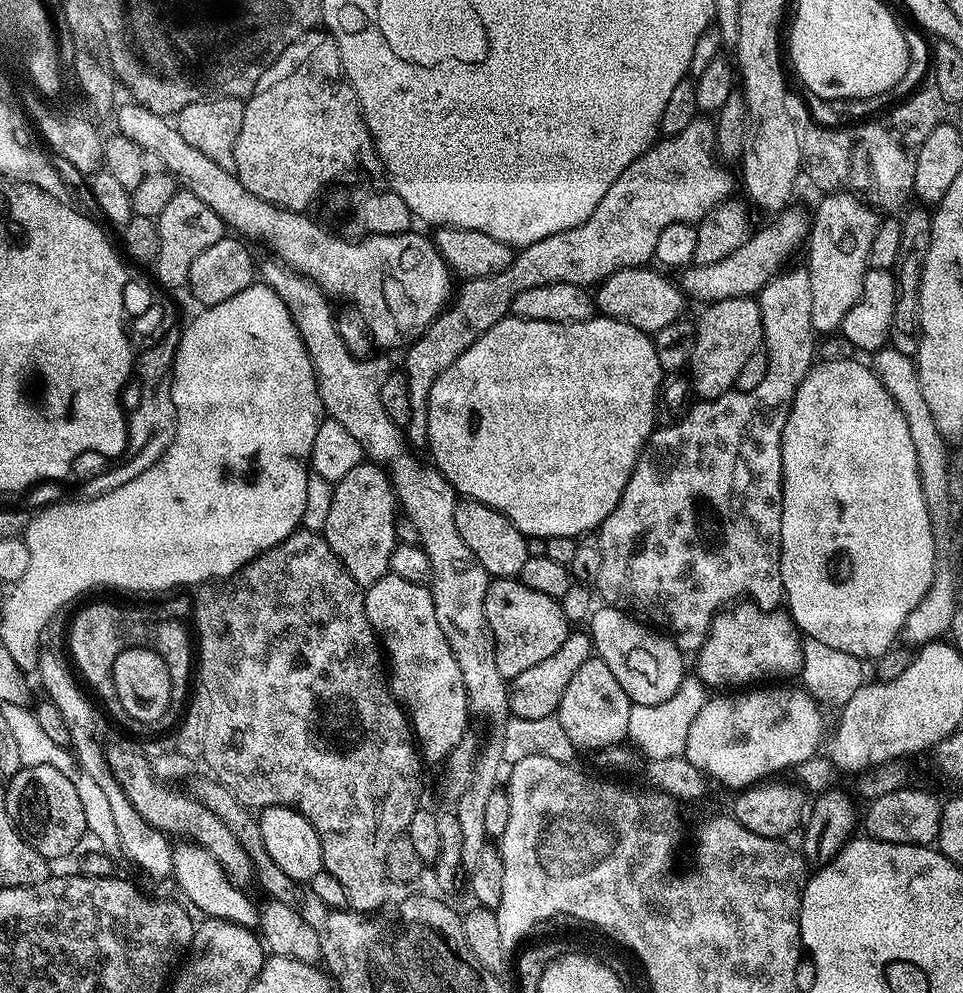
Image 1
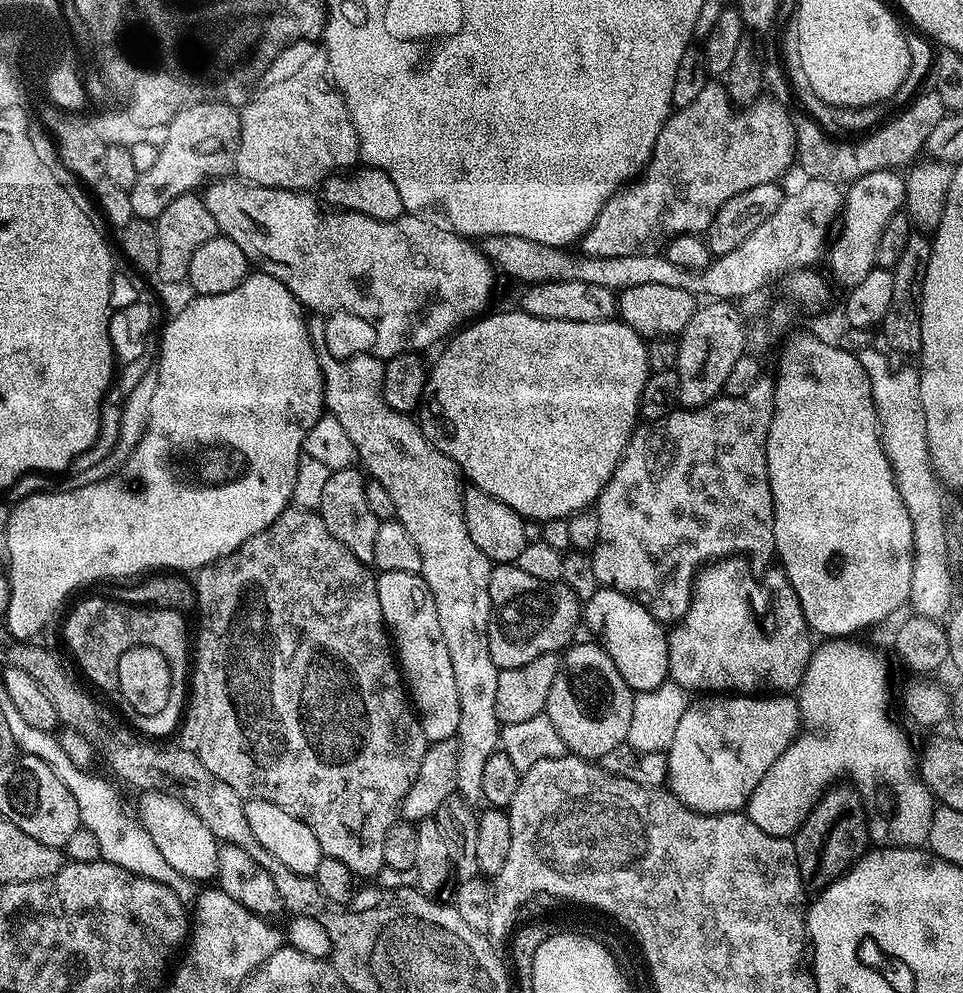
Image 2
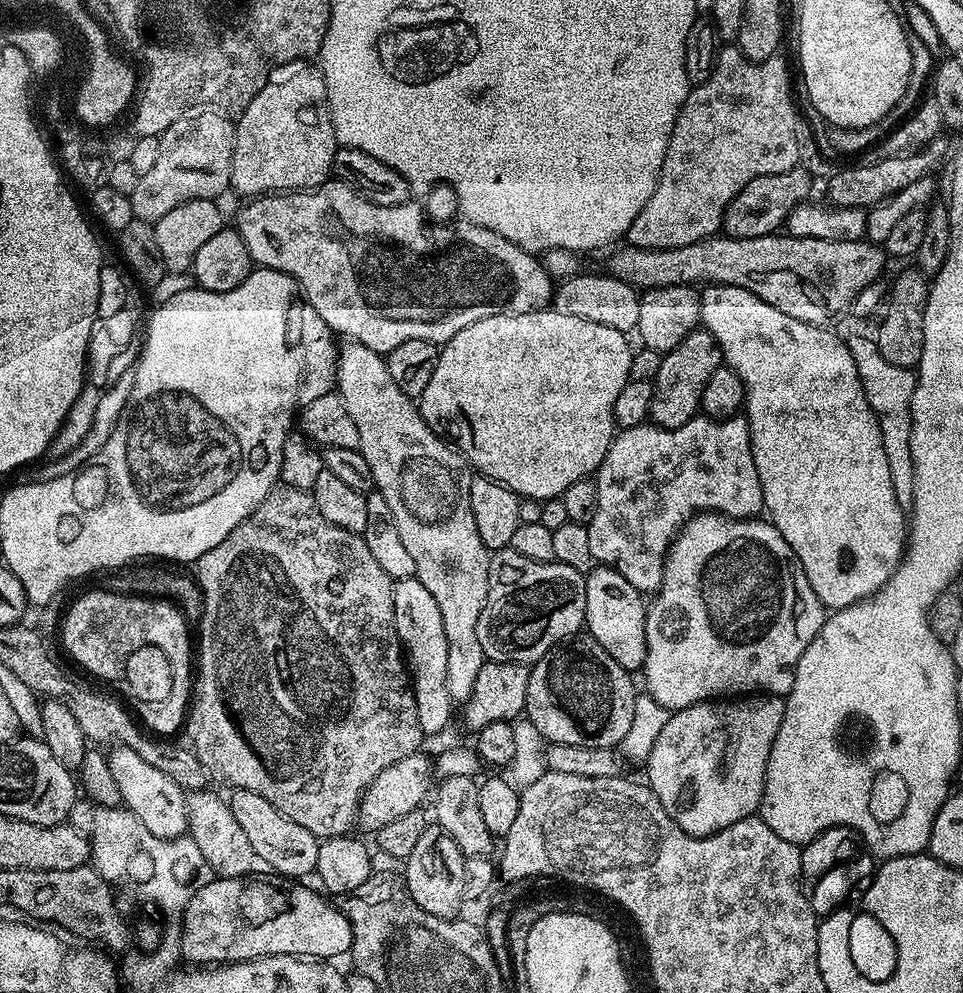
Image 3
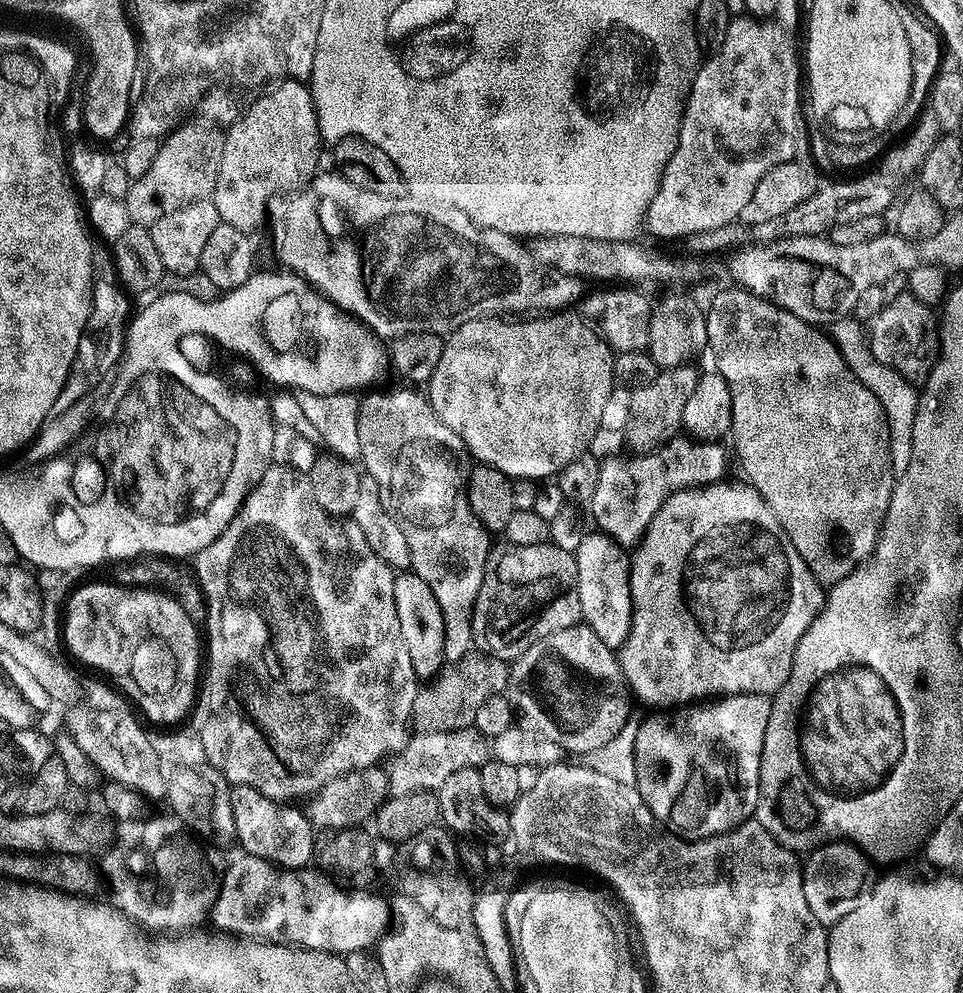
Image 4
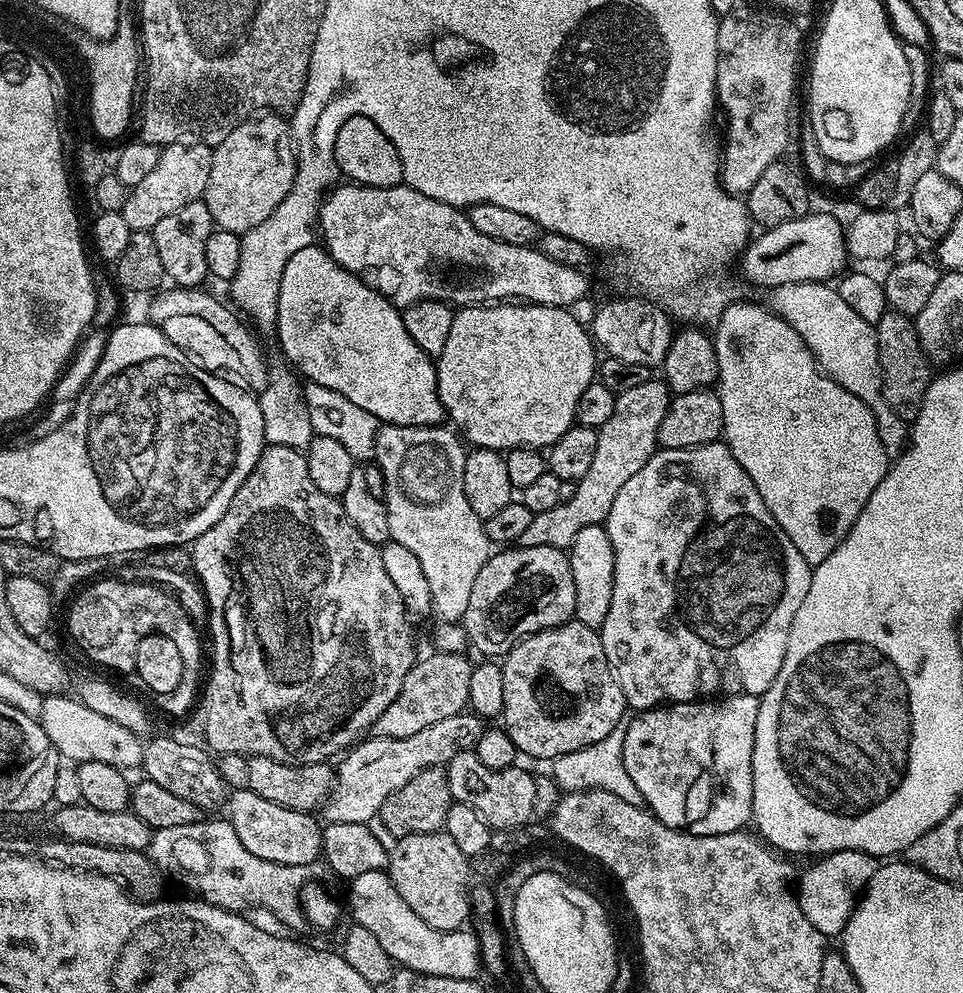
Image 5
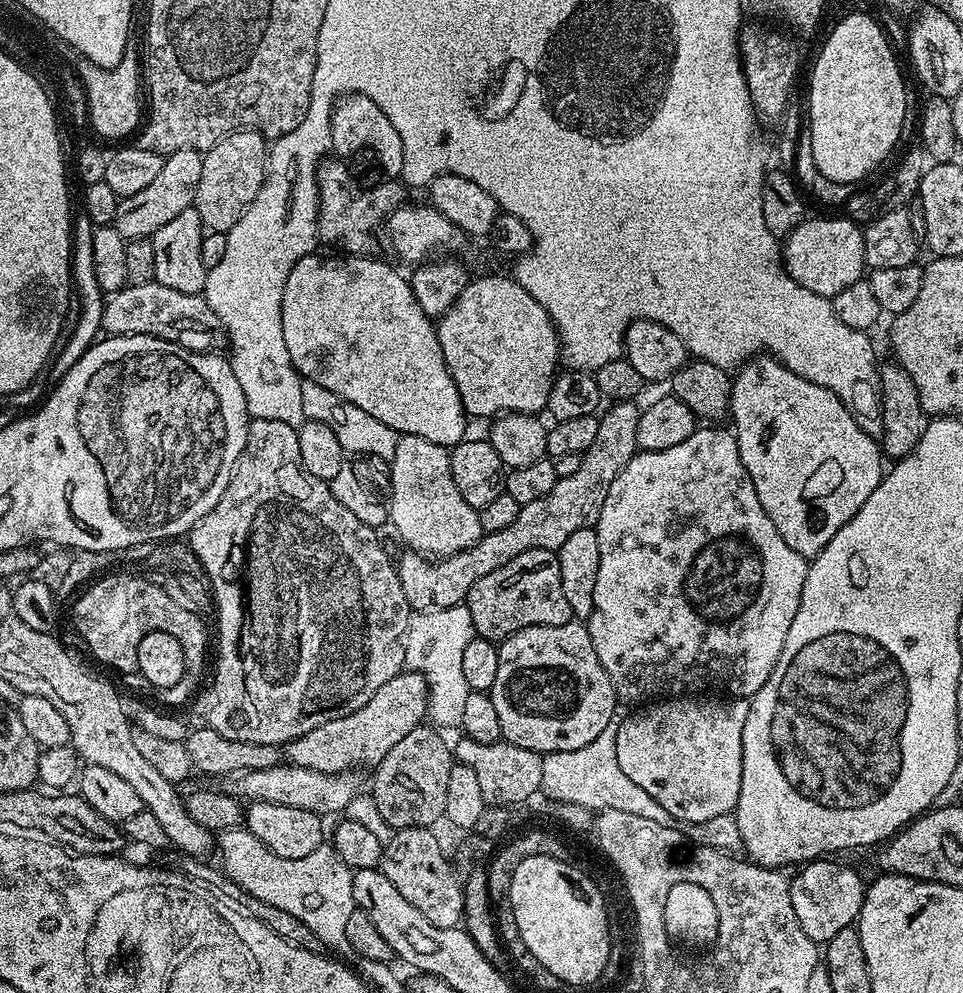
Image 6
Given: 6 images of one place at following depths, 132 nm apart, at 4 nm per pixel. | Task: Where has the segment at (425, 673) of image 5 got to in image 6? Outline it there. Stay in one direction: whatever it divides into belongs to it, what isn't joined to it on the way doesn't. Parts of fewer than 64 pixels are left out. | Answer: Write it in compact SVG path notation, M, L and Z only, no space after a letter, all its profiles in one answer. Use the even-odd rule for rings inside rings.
M405 670L399 672L386 686L366 702L366 706L354 710L354 714L346 714L346 718L334 718L295 741L295 763L301 768L318 770L322 774L338 774L352 772L359 764L375 766L410 734L410 730L421 727L428 711L430 685L421 672Z

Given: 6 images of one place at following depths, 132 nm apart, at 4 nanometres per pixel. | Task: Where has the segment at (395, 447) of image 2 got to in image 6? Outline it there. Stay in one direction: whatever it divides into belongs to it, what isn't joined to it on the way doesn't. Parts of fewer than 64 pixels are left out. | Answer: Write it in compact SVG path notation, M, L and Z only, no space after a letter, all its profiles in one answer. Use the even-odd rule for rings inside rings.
M401 435L396 442L394 450L394 458L390 462L392 470L392 494L390 497L390 524L396 527L396 532L402 539L408 543L411 551L420 553L425 558L447 558L457 556L460 552L473 548L481 538L480 531L480 513L477 509L470 506L470 502L466 502L466 498L462 498L462 494L458 490L458 486L454 486L454 474L450 470L450 452L449 449L438 446L434 442L426 442L426 438L418 438L417 436Z

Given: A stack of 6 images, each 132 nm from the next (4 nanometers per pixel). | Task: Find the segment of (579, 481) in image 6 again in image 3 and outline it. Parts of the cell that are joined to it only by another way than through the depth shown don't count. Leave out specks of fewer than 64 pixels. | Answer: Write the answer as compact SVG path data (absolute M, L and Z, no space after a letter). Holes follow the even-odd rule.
M697 330L674 346L674 350L663 353L663 358L652 385L650 420L660 428L677 428L693 420L701 411L702 390L710 382L710 374L722 367L722 357L714 337L706 331Z

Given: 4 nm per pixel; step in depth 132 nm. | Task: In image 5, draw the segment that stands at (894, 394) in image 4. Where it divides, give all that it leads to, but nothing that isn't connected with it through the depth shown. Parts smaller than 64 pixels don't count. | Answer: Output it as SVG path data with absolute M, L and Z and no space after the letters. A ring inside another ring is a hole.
M827 283L818 284L784 284L781 288L771 289L771 311L783 318L787 324L794 326L806 342L806 346L816 355L816 363L823 368L825 374L834 382L838 382L850 394L862 398L866 406L876 416L878 438L882 438L882 446L889 457L895 458L904 453L908 443L910 428L900 419L884 400L882 390L882 374L878 362L878 346L876 345L876 329L868 324L846 302L842 302L839 291Z

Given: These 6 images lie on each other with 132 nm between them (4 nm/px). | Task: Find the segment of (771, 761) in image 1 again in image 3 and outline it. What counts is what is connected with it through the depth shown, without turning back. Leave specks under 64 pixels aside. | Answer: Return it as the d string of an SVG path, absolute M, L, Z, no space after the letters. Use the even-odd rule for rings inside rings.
M748 694L743 698L705 700L703 704L675 709L669 715L666 726L662 726L662 734L658 734L648 755L646 783L658 802L662 802L666 814L670 814L683 832L691 836L709 836L759 813L770 746L782 724L784 701L782 696Z

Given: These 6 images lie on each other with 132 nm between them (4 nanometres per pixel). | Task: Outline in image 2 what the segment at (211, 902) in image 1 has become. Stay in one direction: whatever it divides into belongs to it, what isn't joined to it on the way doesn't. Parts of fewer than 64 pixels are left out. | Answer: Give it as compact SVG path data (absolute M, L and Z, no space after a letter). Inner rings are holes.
M144 790L139 793L140 812L138 819L140 825L154 838L154 846L162 853L162 858L178 870L187 880L201 882L211 881L216 875L215 854L218 847L216 836L208 829L206 822L194 814L194 810L179 795L171 796L168 792L157 790Z

